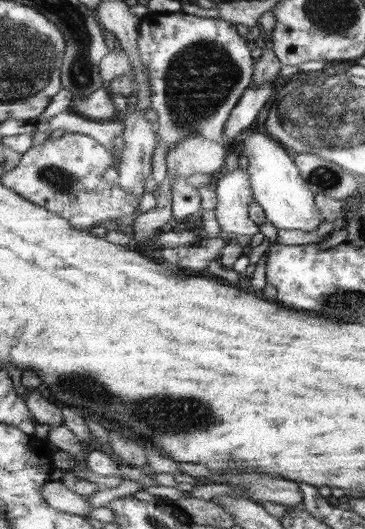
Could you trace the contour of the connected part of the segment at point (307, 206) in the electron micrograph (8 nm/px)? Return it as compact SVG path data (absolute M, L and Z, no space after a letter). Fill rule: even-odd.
M249 129L234 147L238 153L247 157L246 169L249 169L251 175L254 199L263 206L267 220L275 228L311 232L323 223L324 216L317 207L316 193L301 175L293 154L279 140Z

